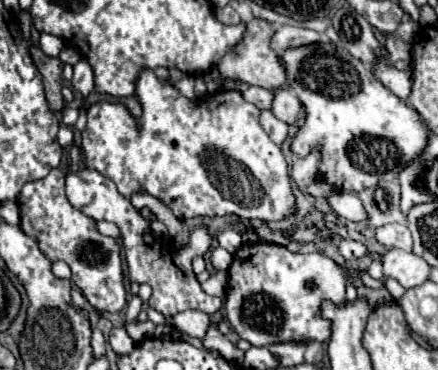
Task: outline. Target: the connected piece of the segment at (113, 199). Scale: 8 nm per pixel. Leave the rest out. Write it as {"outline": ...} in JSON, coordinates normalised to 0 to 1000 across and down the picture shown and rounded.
{"outline":[[[187,454],[187,459],[160,465],[151,476],[151,530],[155,530],[160,551],[178,557],[196,584],[205,584],[215,595],[260,600],[274,616],[279,649],[283,649],[283,676],[288,676],[297,762],[338,762],[347,773],[347,800],[342,800],[338,822],[352,838],[361,838],[379,859],[393,859],[397,849],[420,843],[420,838],[452,838],[452,827],[461,827],[466,843],[484,849],[511,822],[507,805],[470,800],[447,762],[447,741],[438,735],[438,697],[466,692],[484,659],[484,643],[466,611],[438,622],[434,654],[425,670],[393,681],[384,649],[361,649],[352,632],[342,632],[338,595],[329,595],[320,584],[320,573],[297,551],[297,541],[283,535],[265,514],[260,492],[210,454]]]}

